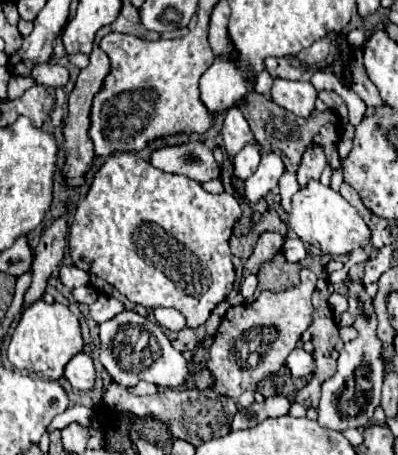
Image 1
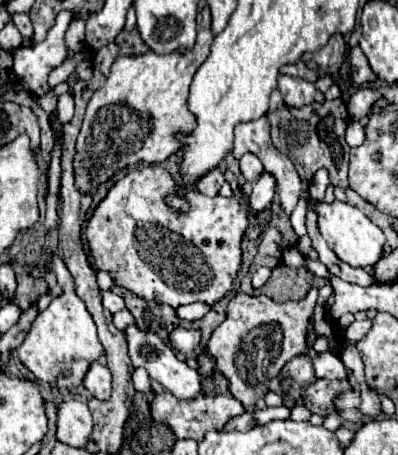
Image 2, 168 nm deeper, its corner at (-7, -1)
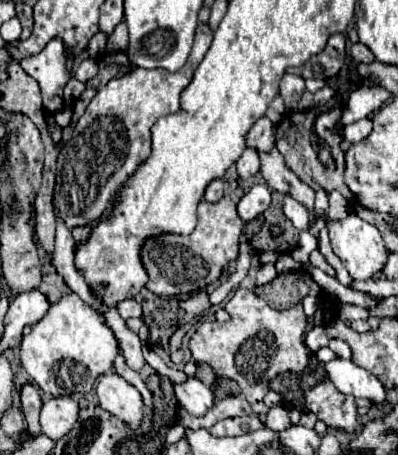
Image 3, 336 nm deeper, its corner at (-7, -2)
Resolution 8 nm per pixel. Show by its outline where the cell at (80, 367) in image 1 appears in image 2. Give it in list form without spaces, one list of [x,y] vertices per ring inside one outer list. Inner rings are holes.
[[[95,361],[91,365],[91,369],[87,371],[83,385],[93,397],[107,401],[111,397],[111,373],[109,373],[109,369]]]

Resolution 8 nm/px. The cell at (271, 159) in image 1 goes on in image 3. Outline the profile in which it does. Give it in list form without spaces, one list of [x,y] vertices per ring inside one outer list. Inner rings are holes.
[[[255,184],[237,204],[239,216],[243,218],[243,222],[255,220],[257,216],[261,216],[271,204],[271,192],[267,188],[267,184]]]

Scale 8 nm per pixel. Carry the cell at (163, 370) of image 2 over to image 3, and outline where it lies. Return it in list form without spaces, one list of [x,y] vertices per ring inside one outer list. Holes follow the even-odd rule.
[[[195,376],[187,378],[181,384],[173,384],[179,404],[195,416],[203,416],[213,406],[213,392]]]

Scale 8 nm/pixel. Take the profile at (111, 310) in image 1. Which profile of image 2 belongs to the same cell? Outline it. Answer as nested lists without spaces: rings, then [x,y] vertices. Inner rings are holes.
[[[123,309],[123,311],[113,315],[113,323],[115,323],[117,329],[123,331],[123,329],[127,329],[127,325],[135,325],[135,319],[133,319],[133,315],[127,309]]]

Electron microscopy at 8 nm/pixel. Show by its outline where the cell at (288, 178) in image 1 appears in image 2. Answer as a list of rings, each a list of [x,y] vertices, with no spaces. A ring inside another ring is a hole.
[[[303,189],[299,205],[297,205],[297,207],[295,207],[295,211],[291,213],[291,225],[293,225],[293,229],[295,229],[295,233],[297,233],[299,237],[307,235],[307,229],[305,229],[305,211],[307,211],[307,199],[309,199],[309,193],[307,193],[307,189]]]

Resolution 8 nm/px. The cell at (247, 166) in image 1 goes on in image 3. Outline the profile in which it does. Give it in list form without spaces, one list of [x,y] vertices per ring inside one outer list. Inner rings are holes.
[[[245,148],[241,158],[235,162],[235,166],[237,166],[237,172],[239,172],[241,178],[253,178],[261,168],[259,154],[255,150],[251,150],[251,148]]]

